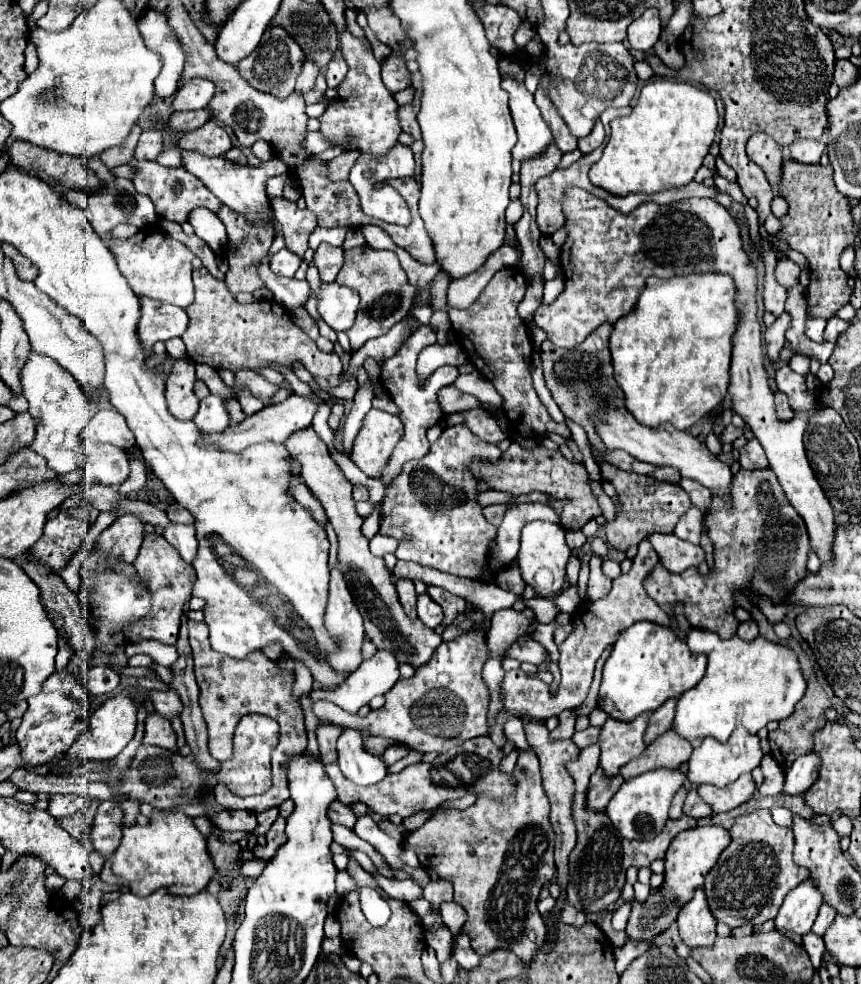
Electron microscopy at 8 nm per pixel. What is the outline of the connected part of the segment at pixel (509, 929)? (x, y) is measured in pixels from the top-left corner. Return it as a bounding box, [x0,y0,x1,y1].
[408,750,554,964]

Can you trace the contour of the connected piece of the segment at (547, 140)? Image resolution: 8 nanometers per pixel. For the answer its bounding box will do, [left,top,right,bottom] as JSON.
[502,76,552,160]

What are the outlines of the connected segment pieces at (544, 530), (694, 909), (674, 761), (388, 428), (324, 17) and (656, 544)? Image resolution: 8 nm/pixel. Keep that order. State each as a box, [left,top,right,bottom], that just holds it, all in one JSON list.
[[518,520,572,598],[680,888,716,948],[620,730,692,780],[350,408,402,478],[270,4,338,68],[648,534,704,574]]

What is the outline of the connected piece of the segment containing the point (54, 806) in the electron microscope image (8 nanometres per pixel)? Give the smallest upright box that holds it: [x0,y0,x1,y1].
[48,794,90,818]

